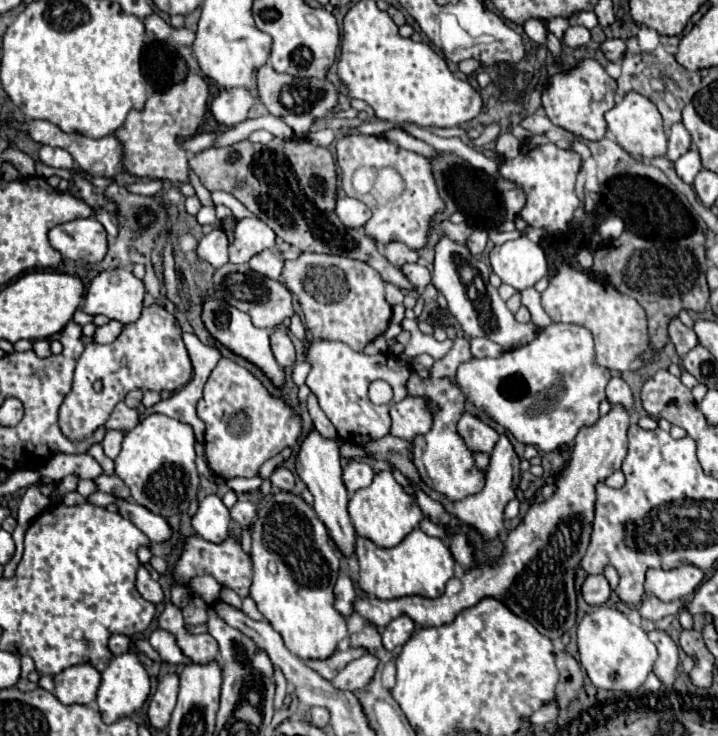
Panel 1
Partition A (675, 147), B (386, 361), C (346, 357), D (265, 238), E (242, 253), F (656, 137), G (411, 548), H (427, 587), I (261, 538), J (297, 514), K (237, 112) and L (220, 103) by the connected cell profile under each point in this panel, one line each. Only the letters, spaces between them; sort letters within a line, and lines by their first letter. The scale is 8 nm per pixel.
A
B C
D E
F
G H
I J
K L

